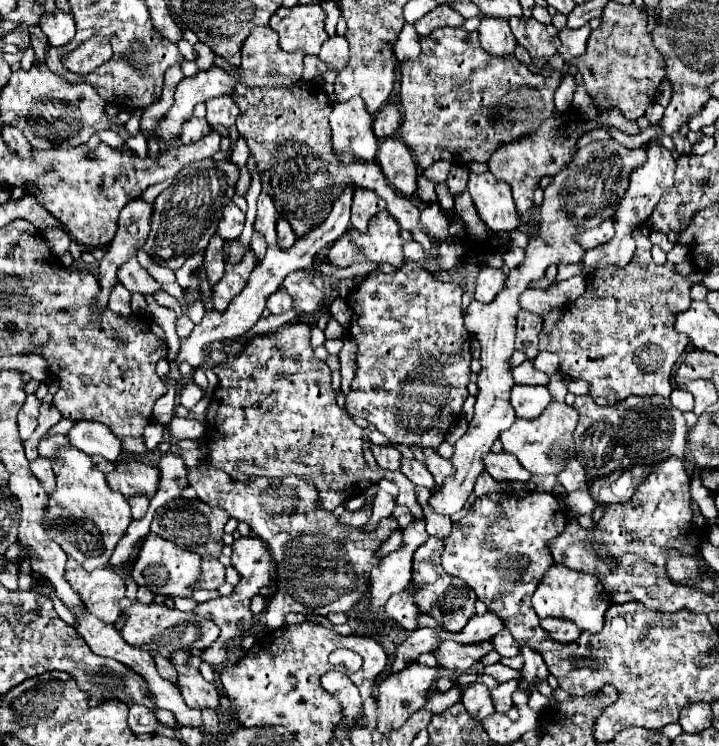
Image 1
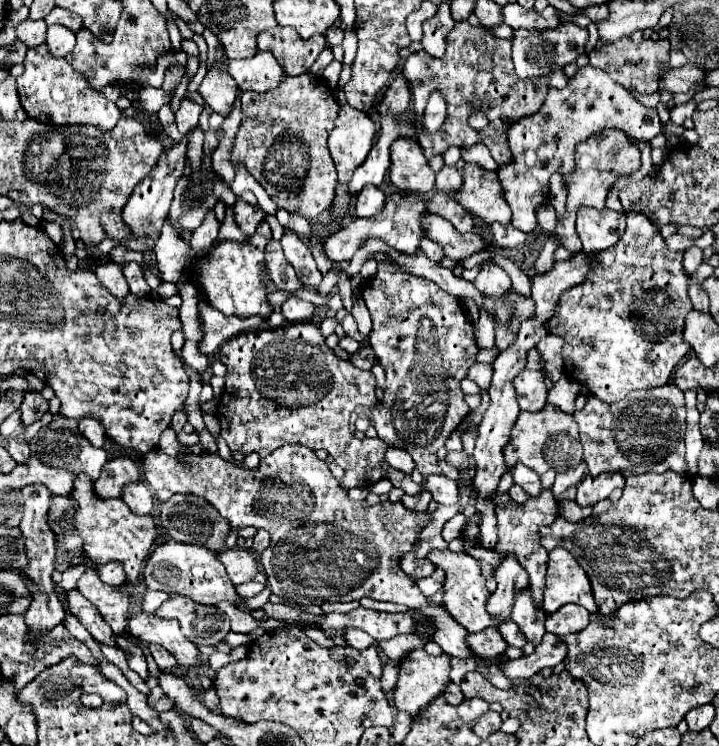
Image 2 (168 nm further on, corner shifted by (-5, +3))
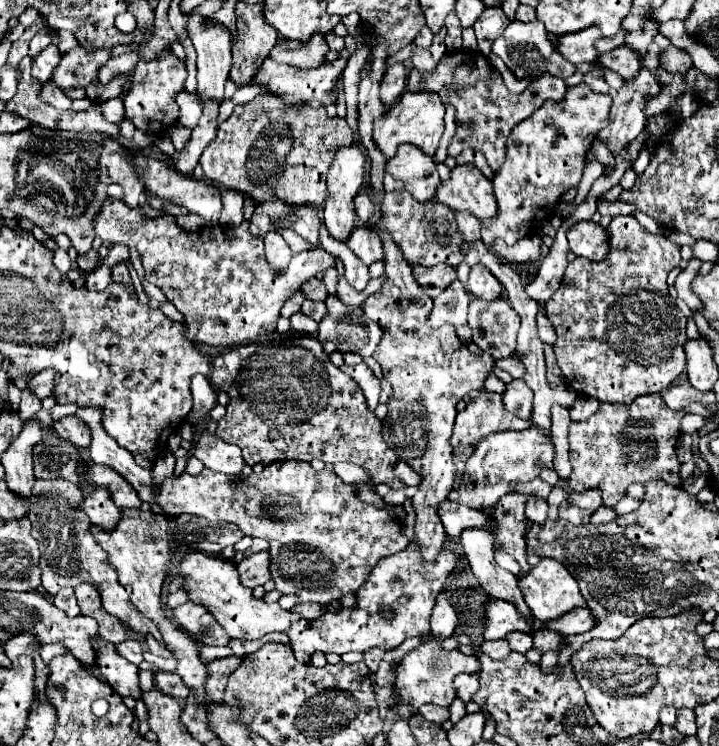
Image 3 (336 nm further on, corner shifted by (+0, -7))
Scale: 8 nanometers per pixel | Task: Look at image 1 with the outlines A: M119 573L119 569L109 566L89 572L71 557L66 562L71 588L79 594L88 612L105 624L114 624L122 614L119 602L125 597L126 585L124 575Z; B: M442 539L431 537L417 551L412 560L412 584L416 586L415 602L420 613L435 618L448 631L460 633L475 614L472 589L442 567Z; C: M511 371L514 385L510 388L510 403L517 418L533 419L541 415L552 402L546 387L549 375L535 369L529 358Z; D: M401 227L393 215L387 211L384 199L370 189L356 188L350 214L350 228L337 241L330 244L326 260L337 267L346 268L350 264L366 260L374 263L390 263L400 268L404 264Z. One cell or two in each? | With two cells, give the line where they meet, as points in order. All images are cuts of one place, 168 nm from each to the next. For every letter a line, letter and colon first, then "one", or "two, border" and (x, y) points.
A: one
B: one
C: two, border (514, 384), (530, 384), (545, 386)
D: two, border (385, 208), (380, 210), (367, 223), (365, 230), (359, 231), (352, 226), (350, 227)

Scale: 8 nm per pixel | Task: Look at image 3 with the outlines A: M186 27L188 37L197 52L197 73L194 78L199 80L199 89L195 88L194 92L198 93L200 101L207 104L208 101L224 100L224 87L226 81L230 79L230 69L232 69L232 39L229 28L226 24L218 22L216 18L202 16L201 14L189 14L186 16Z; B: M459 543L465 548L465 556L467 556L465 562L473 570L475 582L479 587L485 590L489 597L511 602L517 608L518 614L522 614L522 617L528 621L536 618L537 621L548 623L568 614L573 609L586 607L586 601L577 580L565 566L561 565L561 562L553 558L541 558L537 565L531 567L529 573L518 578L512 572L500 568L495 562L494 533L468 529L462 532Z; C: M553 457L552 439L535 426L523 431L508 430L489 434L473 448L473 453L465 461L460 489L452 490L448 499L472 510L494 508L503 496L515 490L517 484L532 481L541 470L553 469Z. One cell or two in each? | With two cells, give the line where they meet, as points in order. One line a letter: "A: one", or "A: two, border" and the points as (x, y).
A: one
B: two, border (519, 578), (517, 582), (524, 603), (534, 617)
C: one

